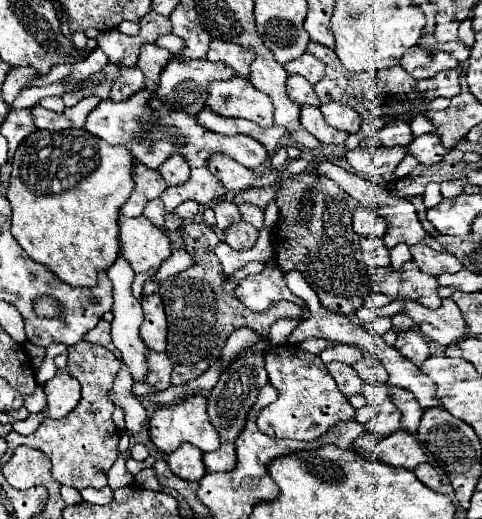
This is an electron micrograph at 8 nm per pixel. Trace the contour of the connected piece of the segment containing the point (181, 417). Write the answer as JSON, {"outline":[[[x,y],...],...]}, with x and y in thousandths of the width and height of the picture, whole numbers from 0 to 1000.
{"outline":[[[413,759],[392,763],[359,782],[322,790],[317,802],[309,805],[309,844],[338,875],[367,867],[367,859],[376,859],[380,852],[392,852],[392,855],[417,863],[421,871],[442,871],[454,863],[450,829],[442,825],[442,817],[434,813],[434,802],[429,802],[429,771],[425,771],[425,763],[413,763]]]}

